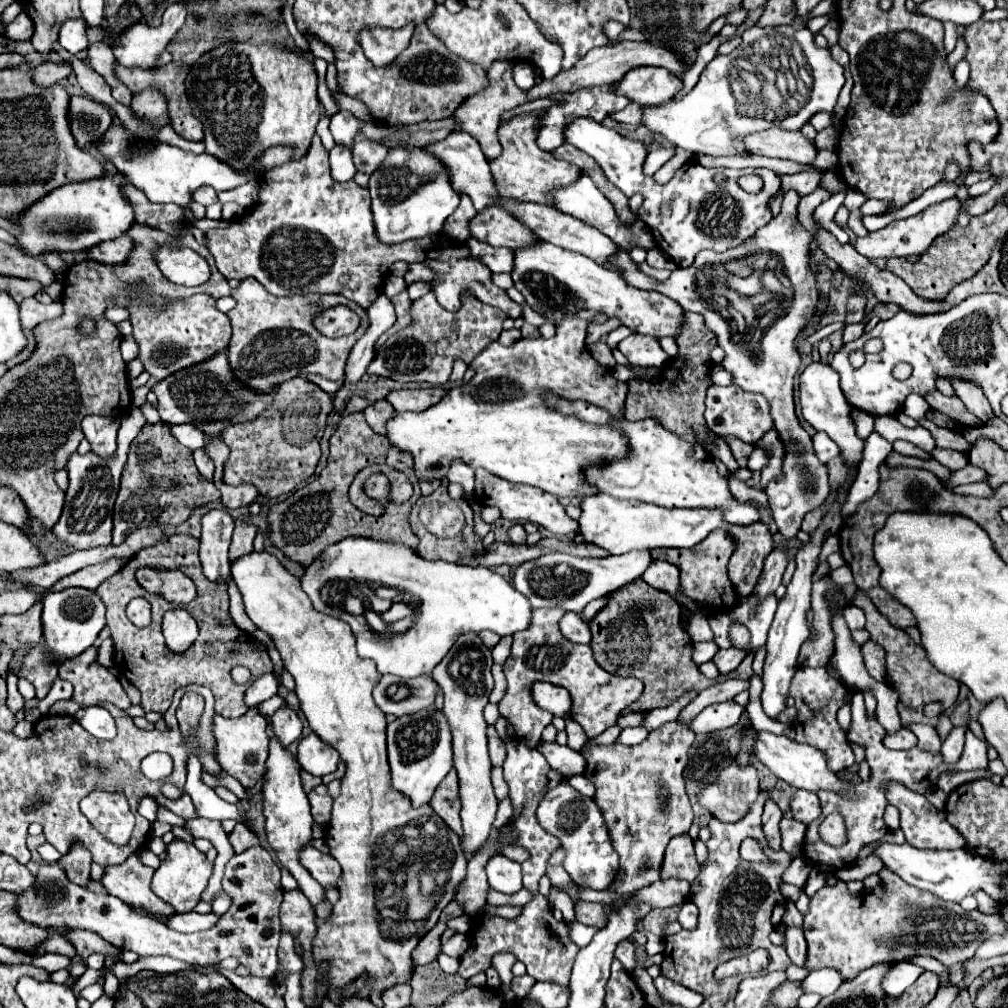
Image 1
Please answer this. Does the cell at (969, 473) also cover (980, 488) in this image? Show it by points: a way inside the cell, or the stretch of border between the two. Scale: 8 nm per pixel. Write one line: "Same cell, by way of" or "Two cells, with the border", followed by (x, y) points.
Two cells, with the border (950, 486), (964, 485), (986, 480)

